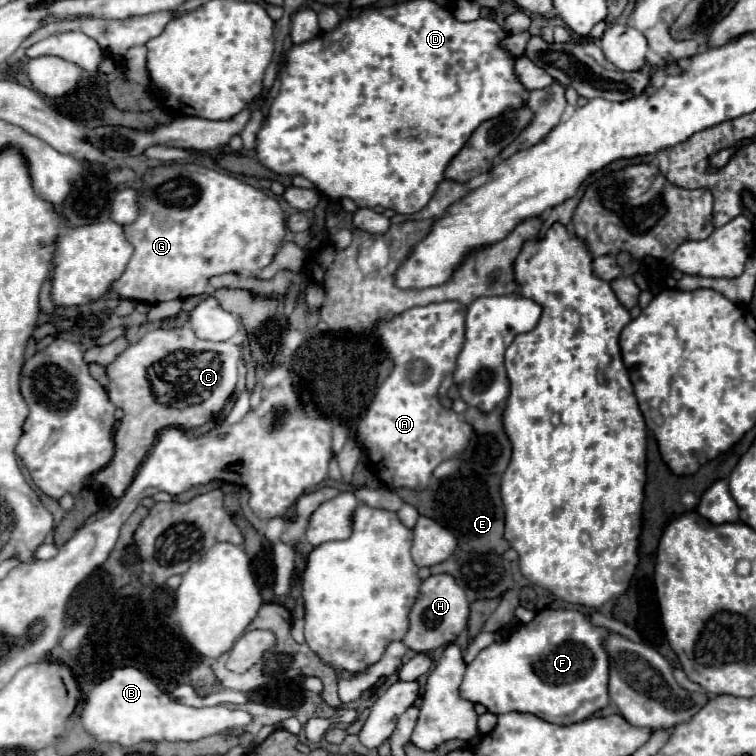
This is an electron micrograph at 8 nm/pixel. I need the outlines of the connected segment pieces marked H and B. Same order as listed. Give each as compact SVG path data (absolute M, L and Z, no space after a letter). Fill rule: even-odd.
M451 574L429 576L427 580L423 580L417 602L411 608L409 614L411 626L403 638L403 644L415 652L429 652L435 648L443 648L451 644L467 628L467 618L469 618L467 596L463 588L455 582L455 578Z
M127 664L117 666L105 680L101 680L89 694L81 712L81 722L87 732L91 732L99 742L117 742L131 746L143 740L199 740L211 734L225 732L229 728L239 728L251 722L251 716L243 710L229 710L227 706L211 708L189 708L163 692L149 676L139 668Z

